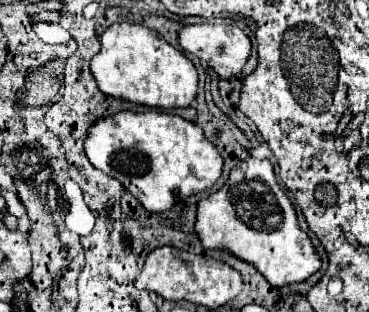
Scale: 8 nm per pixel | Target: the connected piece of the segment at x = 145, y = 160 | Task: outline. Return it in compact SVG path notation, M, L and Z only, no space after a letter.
M120 111L116 115L104 117L102 121L96 121L94 129L90 129L90 137L86 139L84 149L90 163L96 169L118 179L148 211L166 211L178 199L210 189L216 183L216 179L222 175L224 167L222 155L210 141L206 141L204 131L198 125L178 115L158 113L158 111L146 111L146 113Z

